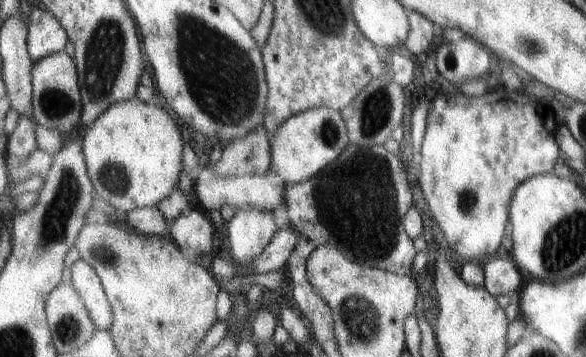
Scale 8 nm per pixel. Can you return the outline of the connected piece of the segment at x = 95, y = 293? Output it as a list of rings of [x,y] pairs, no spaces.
[[[82,258],[72,267],[72,282],[79,290],[81,298],[85,300],[90,316],[97,328],[110,331],[114,325],[116,316],[113,312],[112,301],[109,300],[105,290],[104,281],[101,280],[96,268]]]

